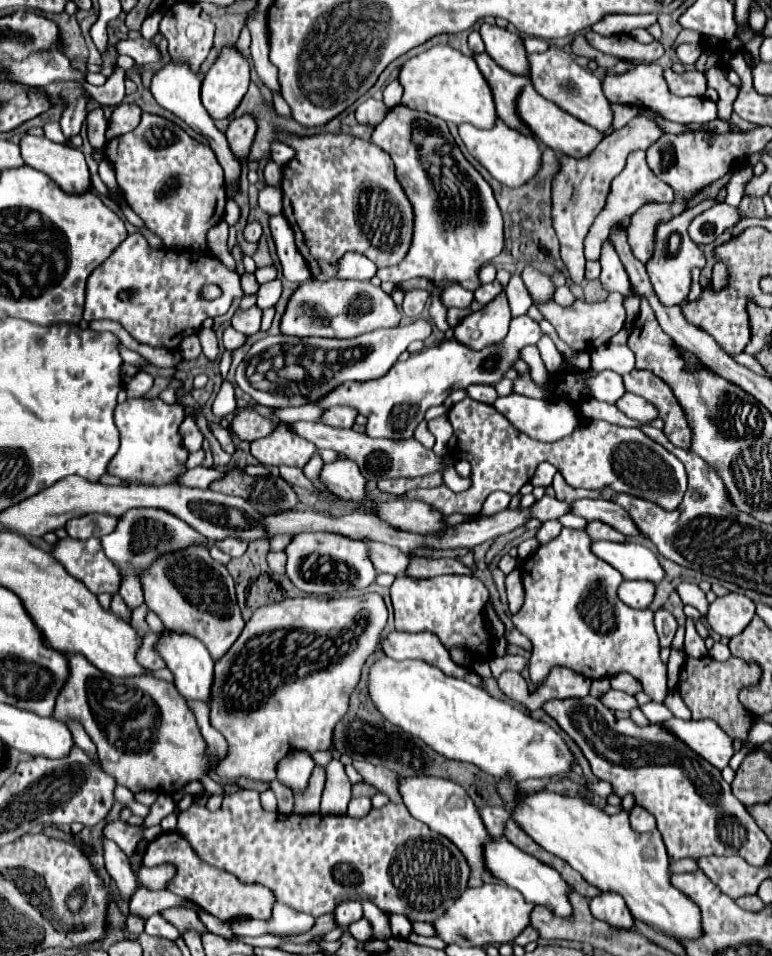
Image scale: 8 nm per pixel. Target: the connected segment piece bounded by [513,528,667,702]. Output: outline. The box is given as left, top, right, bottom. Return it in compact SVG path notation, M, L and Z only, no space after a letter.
M563 528L555 540L543 544L523 562L521 576L525 586L525 604L513 616L513 624L533 644L529 658L529 678L535 688L547 680L553 668L569 668L589 680L611 678L615 674L627 672L643 684L643 692L649 694L655 702L665 700L667 666L659 658L659 640L653 624L653 612L649 608L629 608L617 598L617 586L623 582L623 576L591 552L591 538L585 530Z

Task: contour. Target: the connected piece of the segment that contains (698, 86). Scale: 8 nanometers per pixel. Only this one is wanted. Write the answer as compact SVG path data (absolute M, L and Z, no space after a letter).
M665 68L663 78L669 84L671 94L675 94L675 96L703 96L705 88L707 88L703 72L675 74L671 68Z

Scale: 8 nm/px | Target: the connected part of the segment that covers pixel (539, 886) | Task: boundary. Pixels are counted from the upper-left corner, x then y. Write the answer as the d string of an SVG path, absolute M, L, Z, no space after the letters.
M493 838L483 846L483 860L485 860L485 868L487 872L505 882L507 886L511 888L517 888L523 898L531 904L543 904L547 906L551 912L555 912L557 916L571 916L571 904L567 900L567 892L571 890L569 884L559 876L555 874L555 870L551 866L545 866L543 862L539 862L537 858L525 854L523 850L519 850L517 846L513 846L511 842L507 842L507 838Z

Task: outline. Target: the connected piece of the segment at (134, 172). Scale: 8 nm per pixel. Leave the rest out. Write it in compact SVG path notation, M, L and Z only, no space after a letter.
M145 112L133 132L105 144L105 158L115 170L127 204L163 238L165 246L207 250L205 234L223 220L227 202L223 168L209 146L193 142L177 124Z

